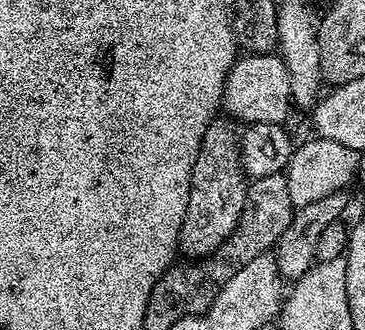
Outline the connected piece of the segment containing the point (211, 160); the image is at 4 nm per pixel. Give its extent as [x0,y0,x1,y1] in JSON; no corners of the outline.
[177,117,248,259]

